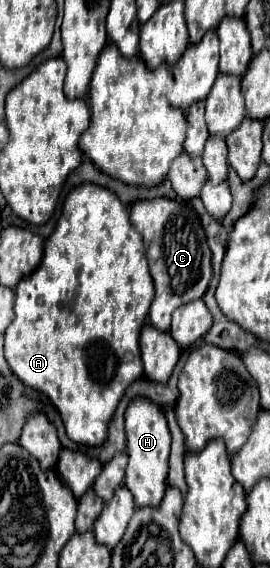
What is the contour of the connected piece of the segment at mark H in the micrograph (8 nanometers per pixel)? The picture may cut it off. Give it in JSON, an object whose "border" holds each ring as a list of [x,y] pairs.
{"border":[[[135,397],[125,413],[125,433],[129,457],[125,469],[125,485],[133,493],[137,507],[157,507],[167,487],[167,459],[171,445],[171,433],[163,409],[147,397]]]}

